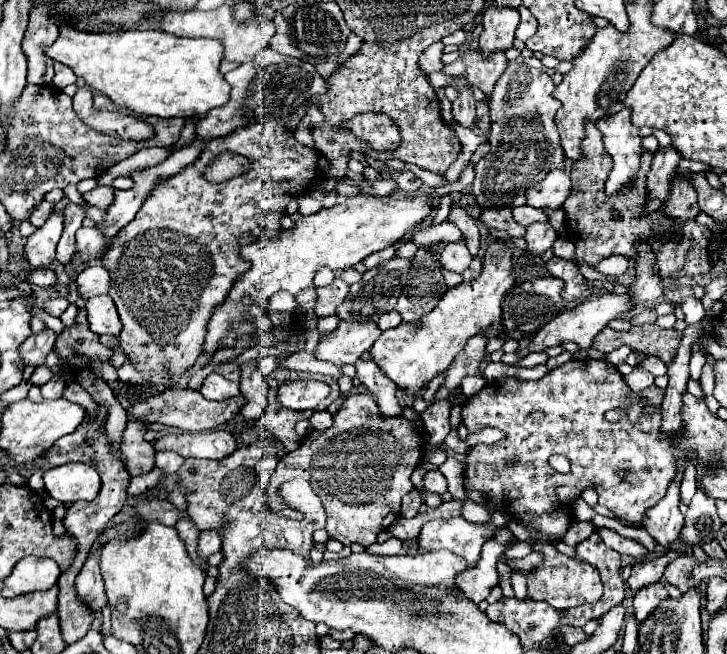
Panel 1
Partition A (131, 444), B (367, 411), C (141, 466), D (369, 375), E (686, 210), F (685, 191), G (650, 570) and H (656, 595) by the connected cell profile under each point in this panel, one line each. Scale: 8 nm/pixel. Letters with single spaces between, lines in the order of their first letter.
A C
B
D
E F
G
H

